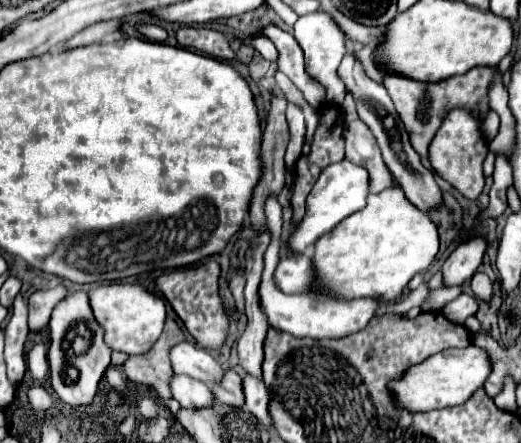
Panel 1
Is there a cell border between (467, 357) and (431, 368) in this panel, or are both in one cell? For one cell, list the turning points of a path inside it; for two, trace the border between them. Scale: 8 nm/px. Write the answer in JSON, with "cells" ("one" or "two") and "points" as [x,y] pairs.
{"cells":"one","points":[[451,369]]}

